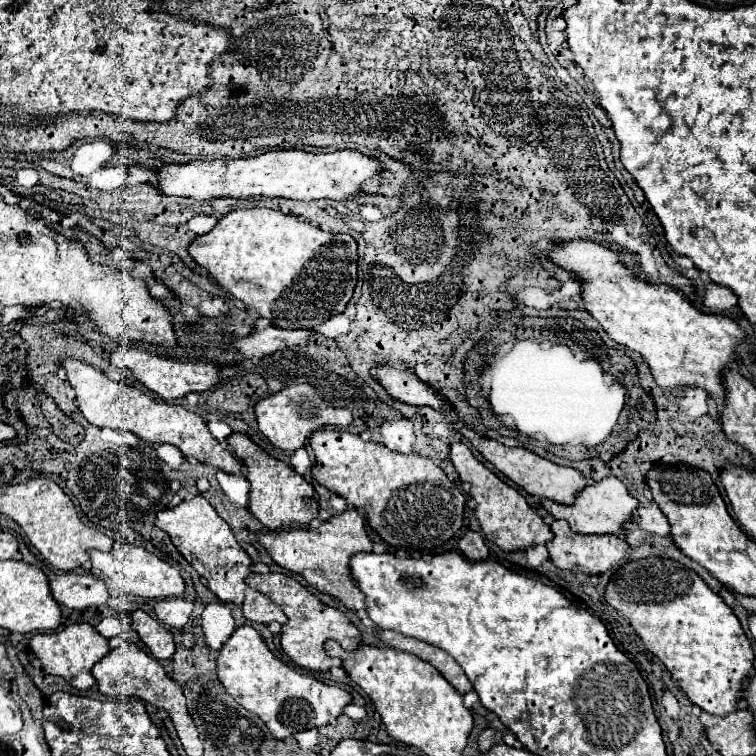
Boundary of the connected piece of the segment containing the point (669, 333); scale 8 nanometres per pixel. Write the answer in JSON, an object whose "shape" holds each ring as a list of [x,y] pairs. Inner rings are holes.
{"shape":[[[590,239],[556,241],[544,255],[582,281],[584,309],[616,343],[644,357],[660,387],[702,387],[712,397],[724,399],[722,371],[732,365],[732,355],[744,339],[744,331],[736,321],[698,311],[688,297],[670,285],[650,285],[642,281],[614,251]]]}

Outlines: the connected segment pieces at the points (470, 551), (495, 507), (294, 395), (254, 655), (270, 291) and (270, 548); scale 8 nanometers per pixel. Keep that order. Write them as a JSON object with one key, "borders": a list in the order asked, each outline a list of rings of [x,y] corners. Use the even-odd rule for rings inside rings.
{"borders":[[[[466,531],[460,537],[458,547],[464,553],[464,557],[470,559],[470,561],[480,561],[480,559],[486,559],[488,557],[488,547],[484,545],[484,539],[476,531]]],[[[454,443],[450,447],[450,461],[456,467],[460,479],[470,485],[470,495],[478,503],[476,519],[490,543],[498,545],[502,551],[522,551],[526,547],[548,543],[552,539],[550,527],[526,503],[526,499],[516,489],[512,489],[510,485],[500,481],[488,467],[484,467],[464,443]]],[[[308,383],[288,385],[282,391],[260,399],[254,407],[254,413],[256,413],[258,429],[264,433],[264,437],[272,445],[276,445],[278,449],[284,449],[284,451],[296,451],[296,449],[304,447],[306,441],[310,439],[310,435],[318,429],[324,429],[324,427],[342,429],[352,423],[352,413],[348,409],[326,405],[322,401],[322,397],[318,397],[316,389]]],[[[252,625],[236,627],[230,641],[222,645],[218,653],[218,677],[234,701],[256,713],[278,739],[290,737],[302,729],[334,723],[342,709],[352,701],[348,691],[302,675],[276,659]]],[[[234,209],[212,231],[196,237],[188,247],[190,257],[204,267],[214,281],[234,299],[254,309],[280,329],[314,329],[346,309],[356,287],[356,241],[350,235],[328,233],[292,215],[274,209]]],[[[346,509],[344,513],[338,513],[328,521],[322,521],[316,529],[292,527],[282,531],[262,531],[262,533],[256,533],[256,539],[268,551],[274,563],[278,563],[280,567],[292,573],[302,575],[310,587],[318,589],[320,593],[336,597],[352,611],[366,607],[362,591],[352,583],[348,575],[350,557],[360,551],[366,551],[366,553],[372,551],[372,541],[366,535],[366,521],[356,509]]]]}

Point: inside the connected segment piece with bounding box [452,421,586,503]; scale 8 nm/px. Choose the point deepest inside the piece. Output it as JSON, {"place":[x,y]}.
{"place":[537,476]}

